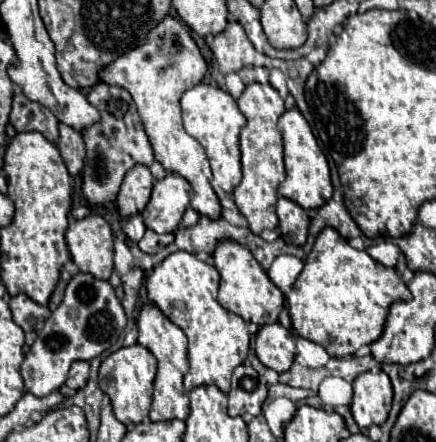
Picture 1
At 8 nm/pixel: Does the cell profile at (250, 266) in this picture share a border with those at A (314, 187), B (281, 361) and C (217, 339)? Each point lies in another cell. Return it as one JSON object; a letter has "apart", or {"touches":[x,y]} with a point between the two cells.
{"A":"apart","B":{"touches":[268,324]},"C":{"touches":[220,303]}}

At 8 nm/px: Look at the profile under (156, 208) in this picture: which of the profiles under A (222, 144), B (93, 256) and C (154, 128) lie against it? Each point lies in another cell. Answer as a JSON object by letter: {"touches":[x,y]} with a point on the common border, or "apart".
{"A":"apart","B":"apart","C":{"touches":[186,181]}}

